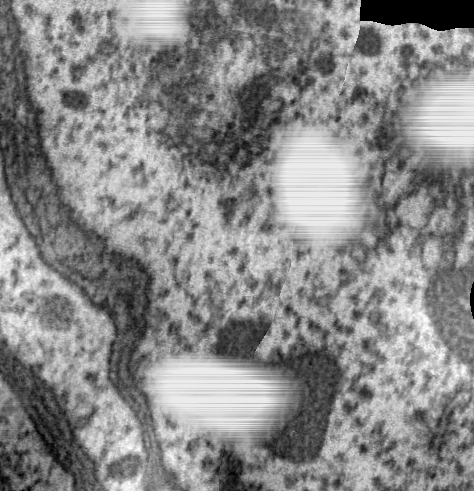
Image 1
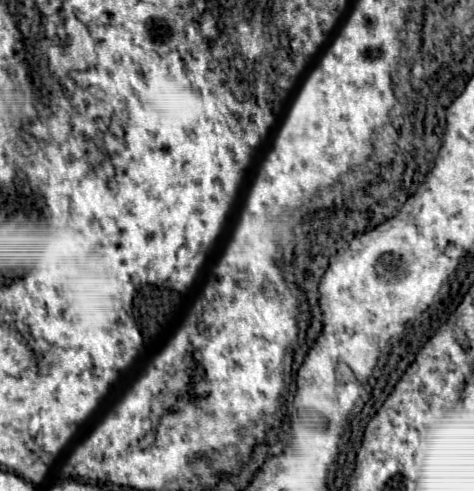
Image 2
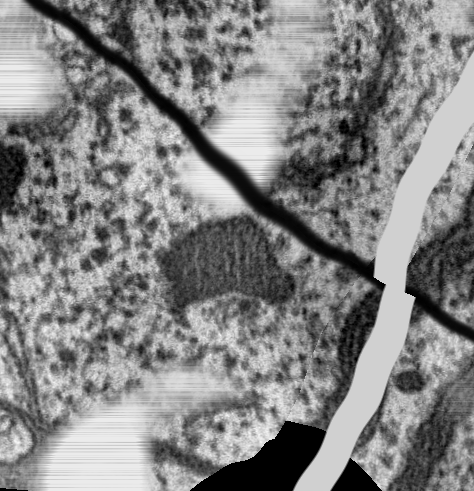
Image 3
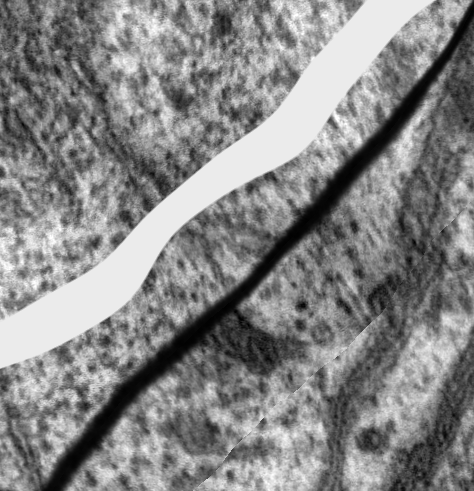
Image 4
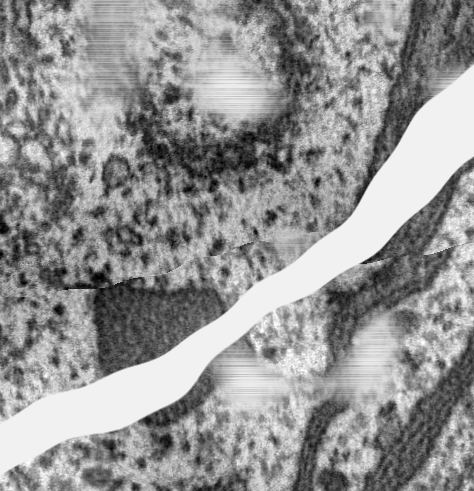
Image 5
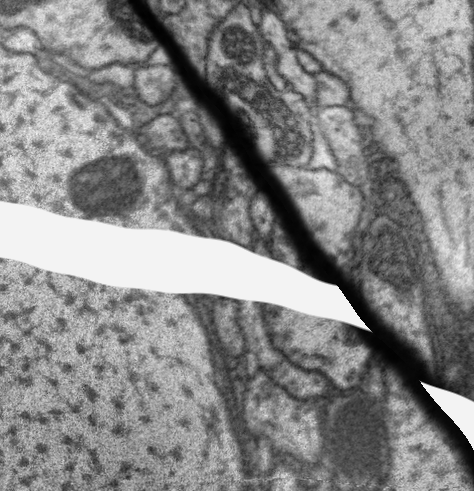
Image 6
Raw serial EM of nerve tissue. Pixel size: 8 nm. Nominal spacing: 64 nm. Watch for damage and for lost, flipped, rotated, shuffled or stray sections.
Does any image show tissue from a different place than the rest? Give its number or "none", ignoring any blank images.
6

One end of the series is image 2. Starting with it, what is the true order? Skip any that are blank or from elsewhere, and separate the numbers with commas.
2, 1, 5, 3, 4

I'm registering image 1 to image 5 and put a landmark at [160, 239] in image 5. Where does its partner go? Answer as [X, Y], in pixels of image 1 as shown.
[254, 262]

